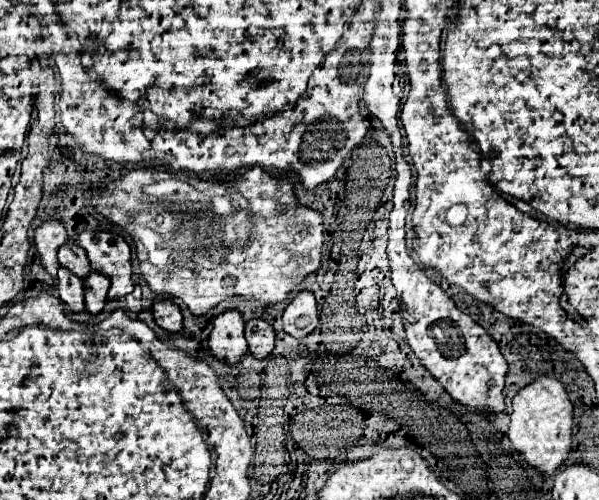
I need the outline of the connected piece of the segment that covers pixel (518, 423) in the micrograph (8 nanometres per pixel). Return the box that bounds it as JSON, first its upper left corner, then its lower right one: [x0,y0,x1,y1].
[509,375,573,475]

